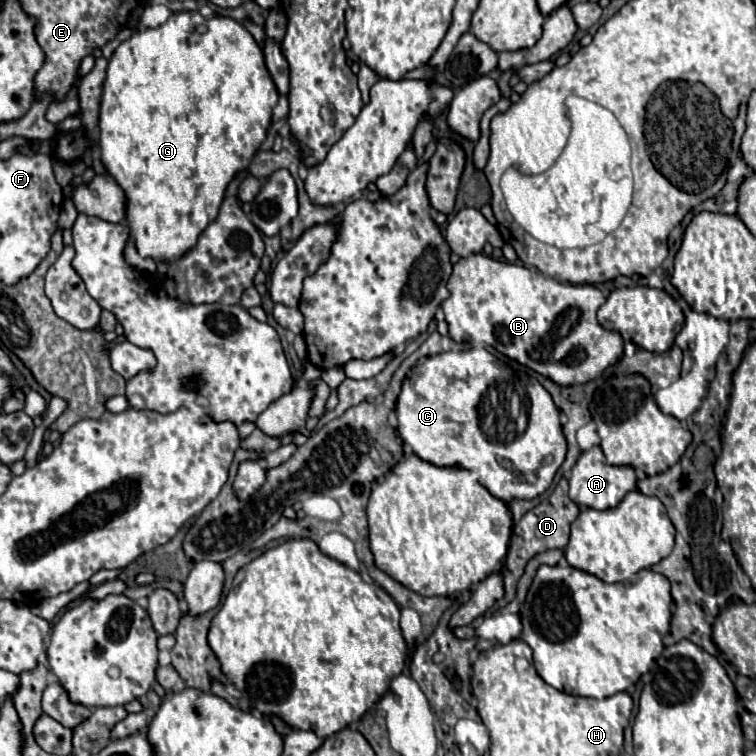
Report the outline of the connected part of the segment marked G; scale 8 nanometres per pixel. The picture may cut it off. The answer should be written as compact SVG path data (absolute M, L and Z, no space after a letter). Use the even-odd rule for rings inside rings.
M197 11L173 13L173 17L167 23L163 23L159 27L135 31L127 41L123 41L115 49L113 57L109 59L107 79L103 83L103 97L101 97L101 109L99 109L99 149L101 149L101 161L107 167L109 175L123 187L123 191L127 195L127 221L131 225L131 233L135 237L139 255L153 257L155 261L159 261L159 259L175 261L197 243L201 231L217 217L225 189L227 189L229 181L233 179L233 175L251 163L253 155L259 151L259 147L267 139L267 129L271 125L271 115L273 115L273 107L277 105L277 99L279 99L279 93L277 93L277 87L275 87L269 71L265 69L261 47L257 45L257 41L251 37L251 33L241 23L237 23L235 19L229 19L229 17L205 19ZM197 23L205 23L207 31L203 35L193 33Z

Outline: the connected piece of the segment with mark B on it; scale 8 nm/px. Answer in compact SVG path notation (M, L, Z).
M477 253L459 259L453 265L447 289L451 295L441 303L441 309L445 311L449 335L457 343L467 341L473 345L495 347L499 353L507 355L509 359L527 365L529 369L549 377L559 385L577 385L595 379L623 355L621 335L617 331L603 329L597 321L597 309L605 303L605 297L593 285L559 283L539 273L537 269L507 261L495 261L487 255Z

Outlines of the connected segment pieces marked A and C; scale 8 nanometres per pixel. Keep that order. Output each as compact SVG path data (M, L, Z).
M591 447L589 451L583 451L573 467L573 475L569 479L569 497L577 505L593 507L593 509L611 509L615 507L629 491L635 489L637 477L635 471L629 465L609 465L605 461L605 455L601 447Z
M483 347L467 351L447 351L431 357L431 363L419 365L417 377L403 381L397 399L397 431L413 453L433 465L461 465L479 473L481 485L497 499L533 499L553 481L565 461L567 441L563 437L559 409L543 385L527 375L527 369L509 361L509 375L497 367L496 357Z

